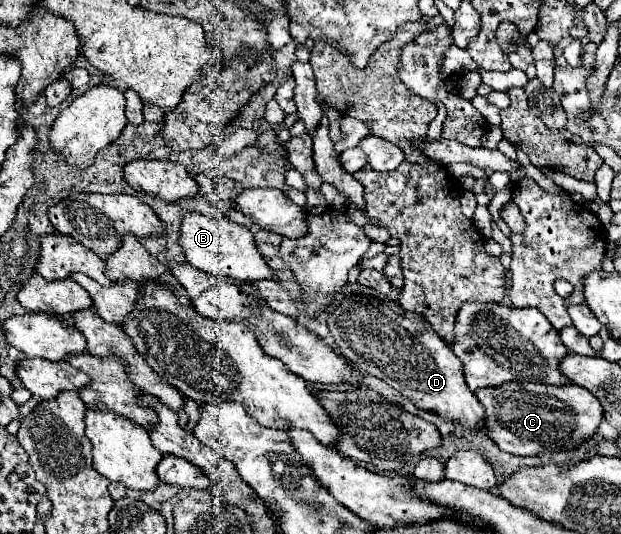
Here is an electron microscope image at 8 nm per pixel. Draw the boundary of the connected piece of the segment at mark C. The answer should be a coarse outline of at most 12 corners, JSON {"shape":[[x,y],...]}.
{"shape":[[574,383],[476,391],[506,453],[578,447],[602,419]]}

